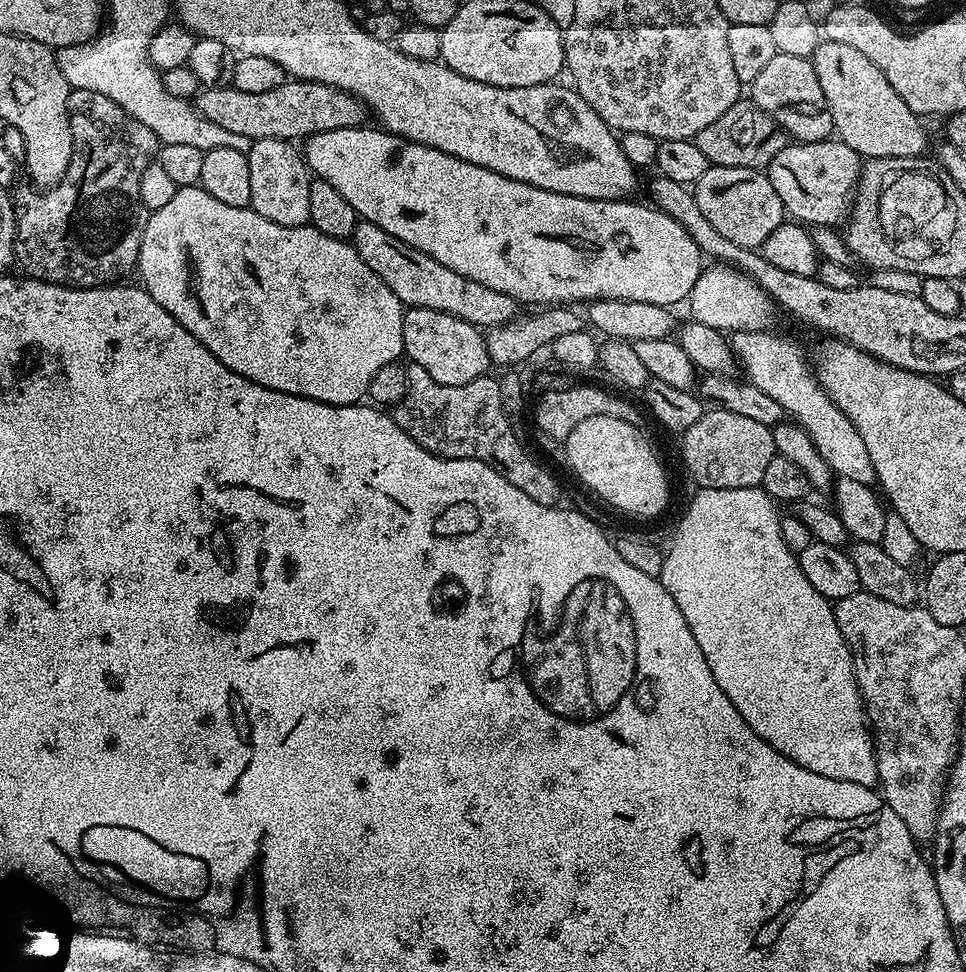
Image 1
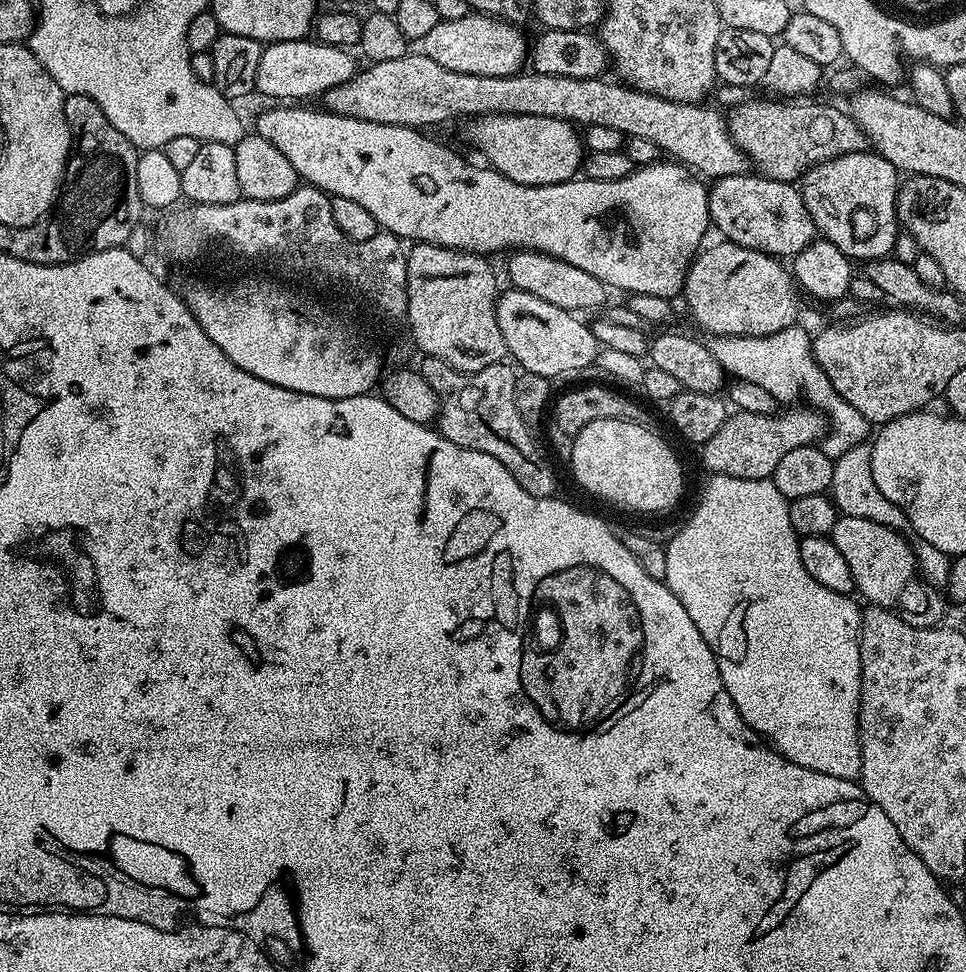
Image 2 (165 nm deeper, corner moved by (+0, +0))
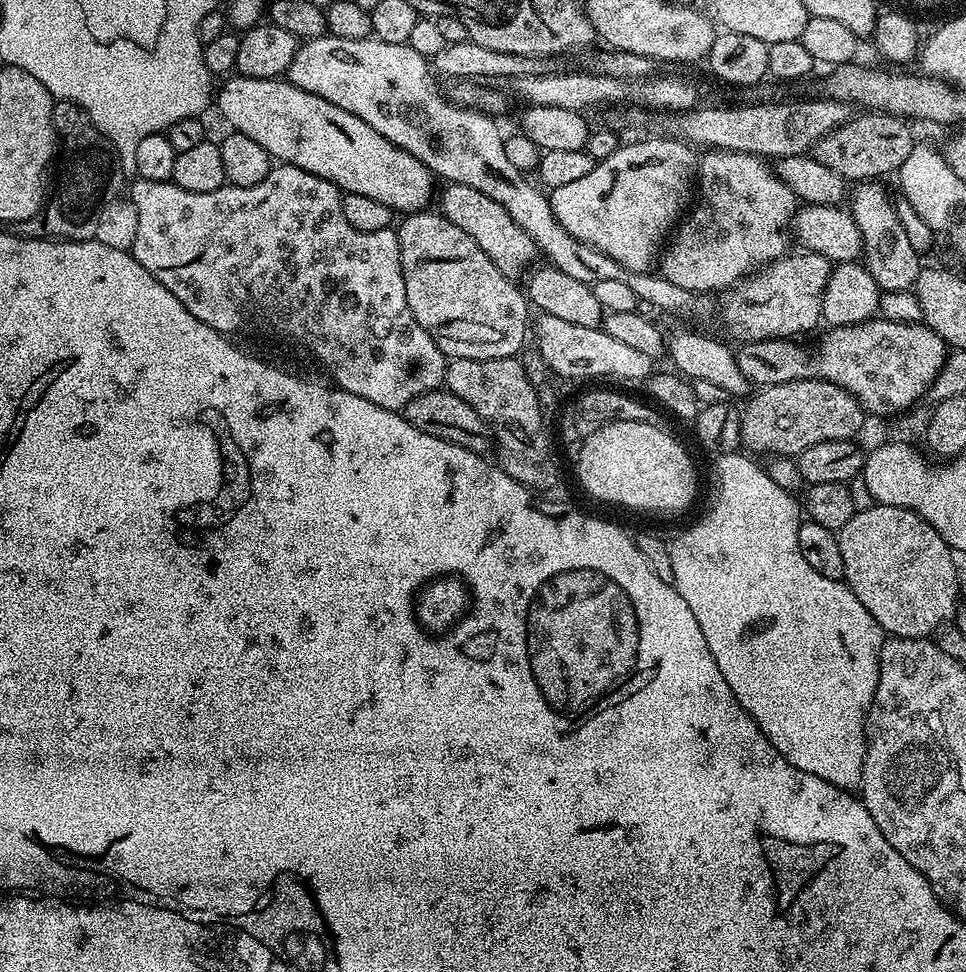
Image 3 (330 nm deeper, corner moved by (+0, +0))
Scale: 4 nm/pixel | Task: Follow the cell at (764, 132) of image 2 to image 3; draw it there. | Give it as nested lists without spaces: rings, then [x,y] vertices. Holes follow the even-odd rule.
[[[865,111],[853,115],[842,126],[826,134],[816,143],[814,155],[822,166],[830,166],[846,182],[876,182],[880,176],[899,173],[914,143],[909,121],[886,112]]]

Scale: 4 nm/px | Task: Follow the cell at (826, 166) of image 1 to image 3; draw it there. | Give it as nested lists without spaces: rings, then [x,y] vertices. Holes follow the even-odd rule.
[[[860,182],[851,189],[852,205],[850,211],[854,222],[858,222],[864,250],[862,263],[874,282],[883,291],[902,290],[909,291],[915,285],[922,267],[921,253],[910,246],[910,238],[906,238],[906,230],[902,230],[902,222],[898,222],[896,205],[893,197],[888,197],[888,192],[880,182]]]

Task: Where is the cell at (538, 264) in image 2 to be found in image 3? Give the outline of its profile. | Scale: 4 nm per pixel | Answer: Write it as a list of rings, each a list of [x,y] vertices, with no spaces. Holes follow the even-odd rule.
[[[445,183],[443,187],[444,189],[441,192],[439,189],[438,192],[440,215],[454,222],[458,230],[466,230],[466,234],[470,234],[470,238],[474,238],[474,242],[482,246],[482,254],[486,254],[486,258],[490,258],[490,262],[494,262],[494,266],[498,266],[502,274],[520,278],[537,263],[536,243],[532,241],[530,234],[526,234],[526,230],[522,230],[522,226],[518,226],[518,222],[514,222],[514,218],[510,218],[510,214],[506,214],[506,206],[494,202],[494,198],[486,198],[486,194],[470,186]]]

